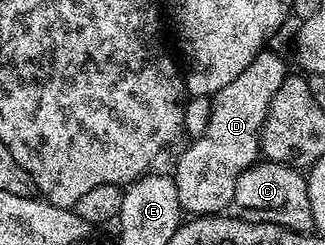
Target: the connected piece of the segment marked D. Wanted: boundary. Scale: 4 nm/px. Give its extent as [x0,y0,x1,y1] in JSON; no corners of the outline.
[177,50,287,214]

